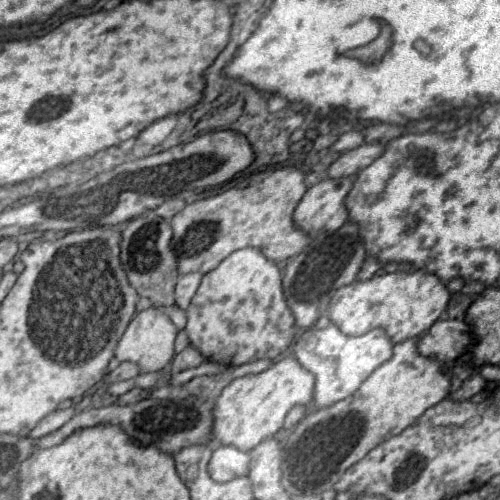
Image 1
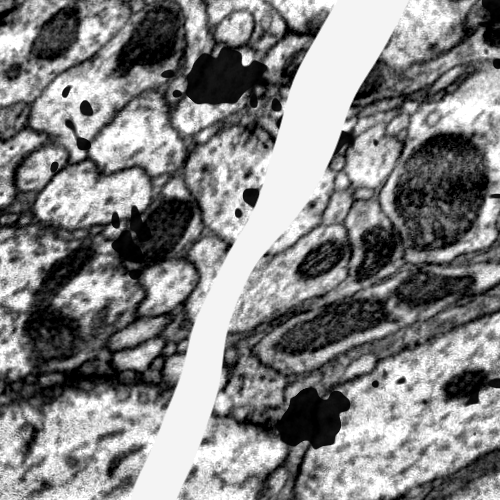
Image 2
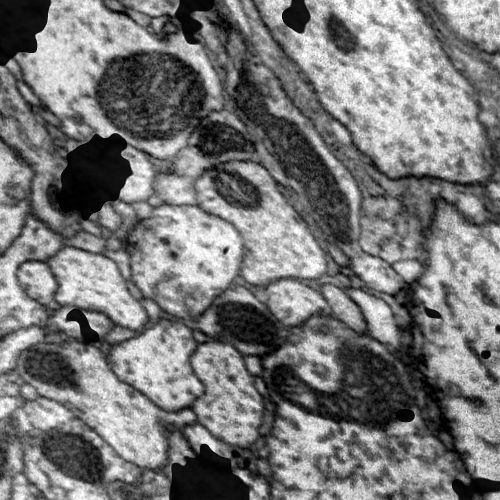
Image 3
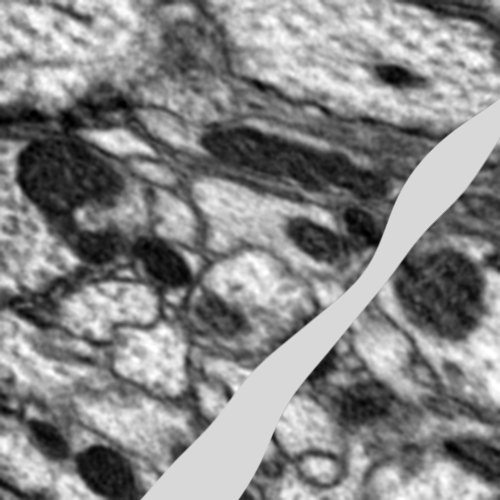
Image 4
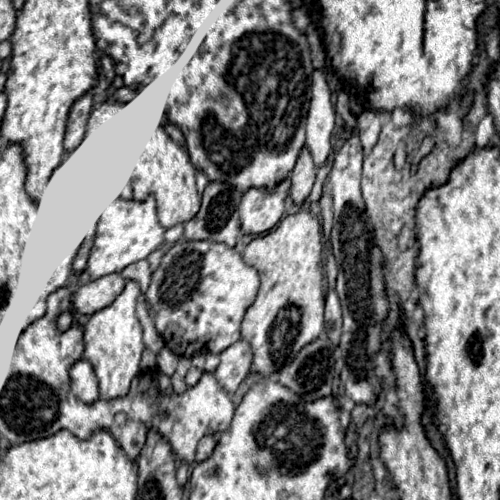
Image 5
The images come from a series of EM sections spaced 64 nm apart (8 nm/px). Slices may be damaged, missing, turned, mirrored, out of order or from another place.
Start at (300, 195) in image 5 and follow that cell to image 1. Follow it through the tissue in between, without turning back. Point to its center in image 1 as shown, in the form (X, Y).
(356, 160)

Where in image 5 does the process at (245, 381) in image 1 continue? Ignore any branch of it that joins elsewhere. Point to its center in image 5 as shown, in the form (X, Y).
(113, 343)

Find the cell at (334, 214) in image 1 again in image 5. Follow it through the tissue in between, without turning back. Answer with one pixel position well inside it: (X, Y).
(259, 212)

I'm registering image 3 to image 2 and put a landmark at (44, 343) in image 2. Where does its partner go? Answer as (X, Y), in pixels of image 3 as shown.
(384, 401)

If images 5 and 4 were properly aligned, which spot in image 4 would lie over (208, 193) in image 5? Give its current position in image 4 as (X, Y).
(143, 270)

